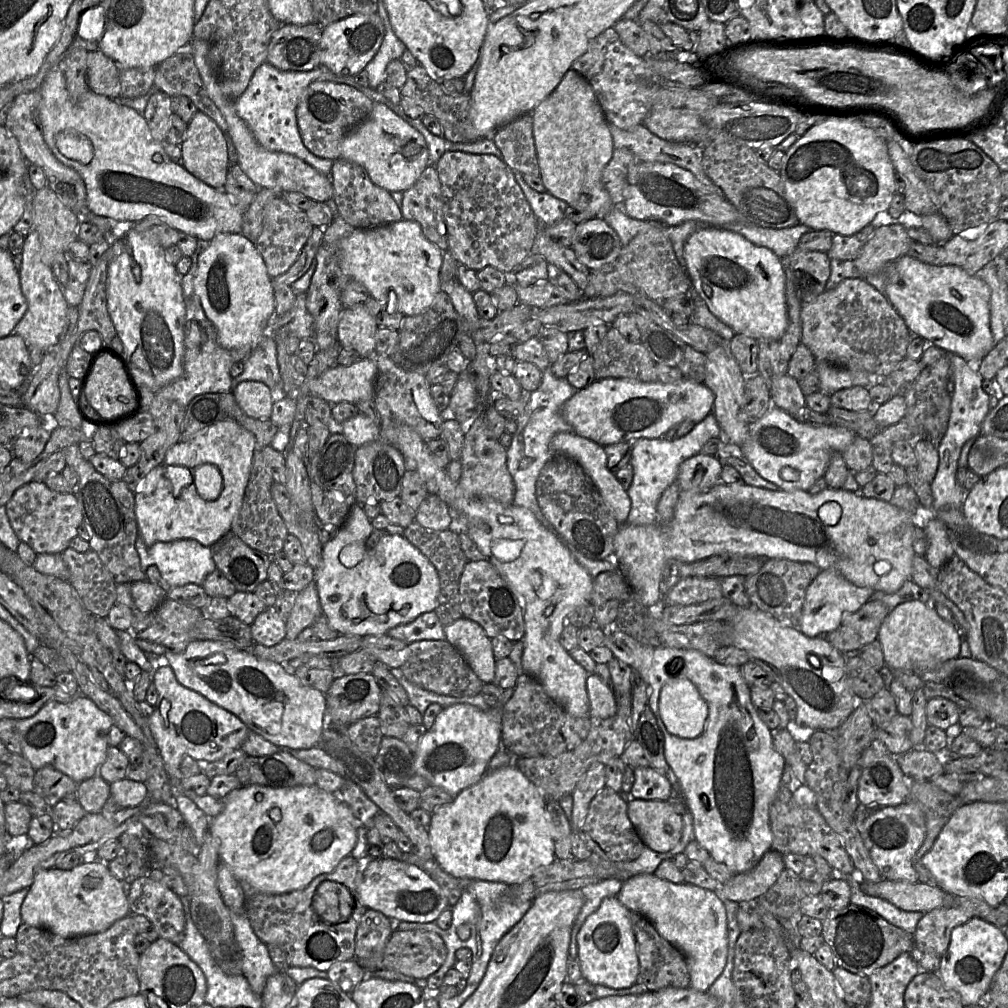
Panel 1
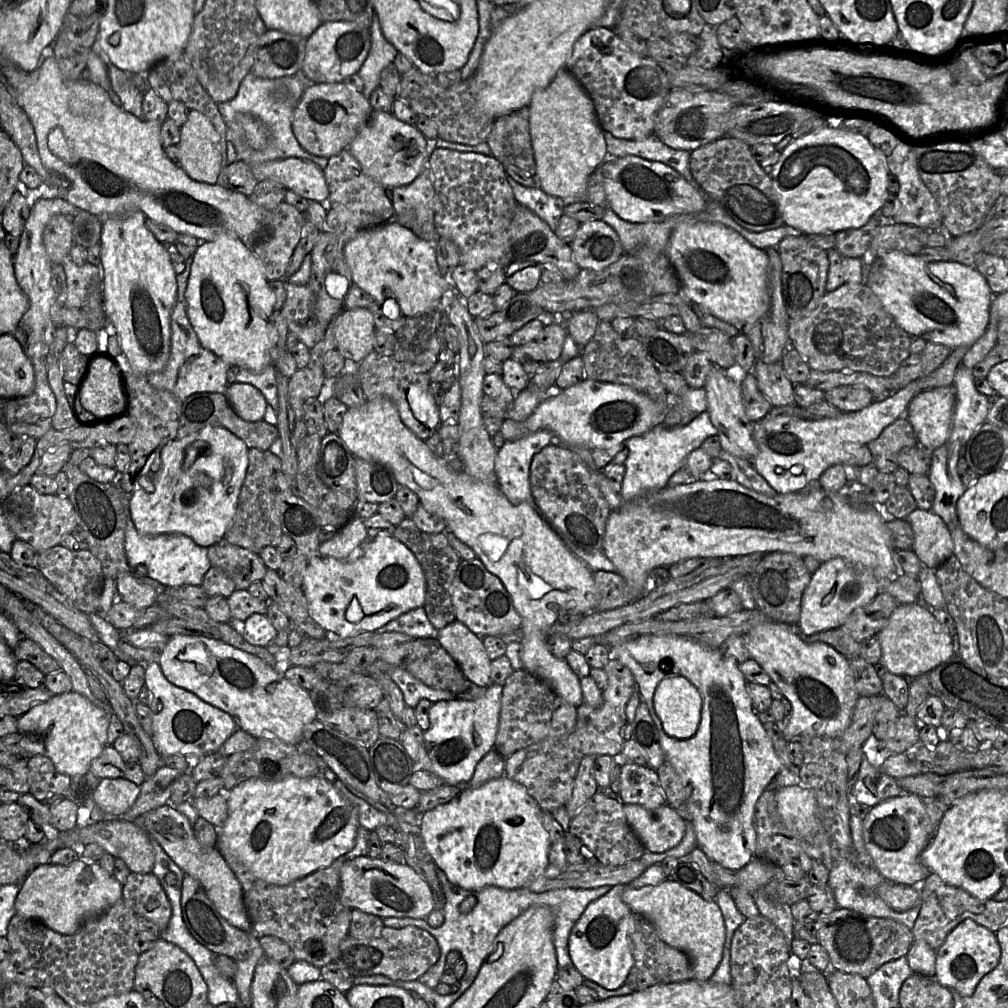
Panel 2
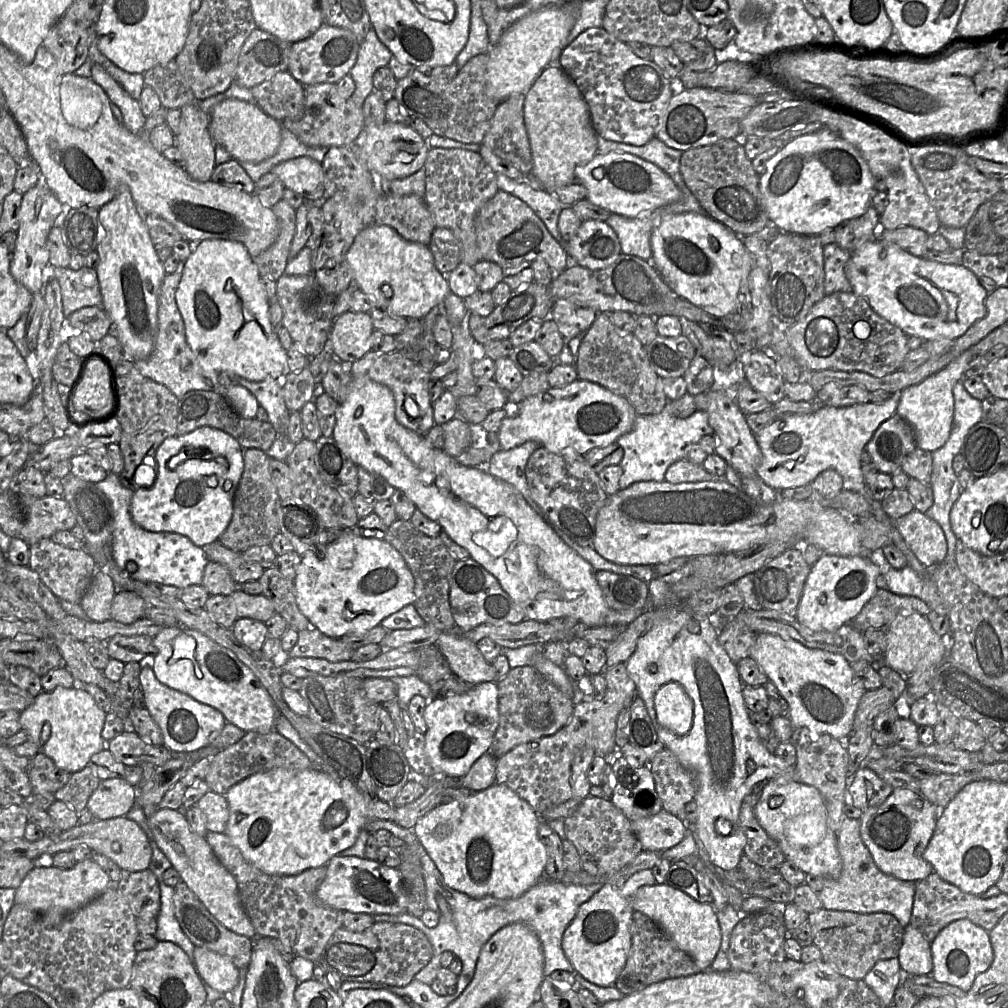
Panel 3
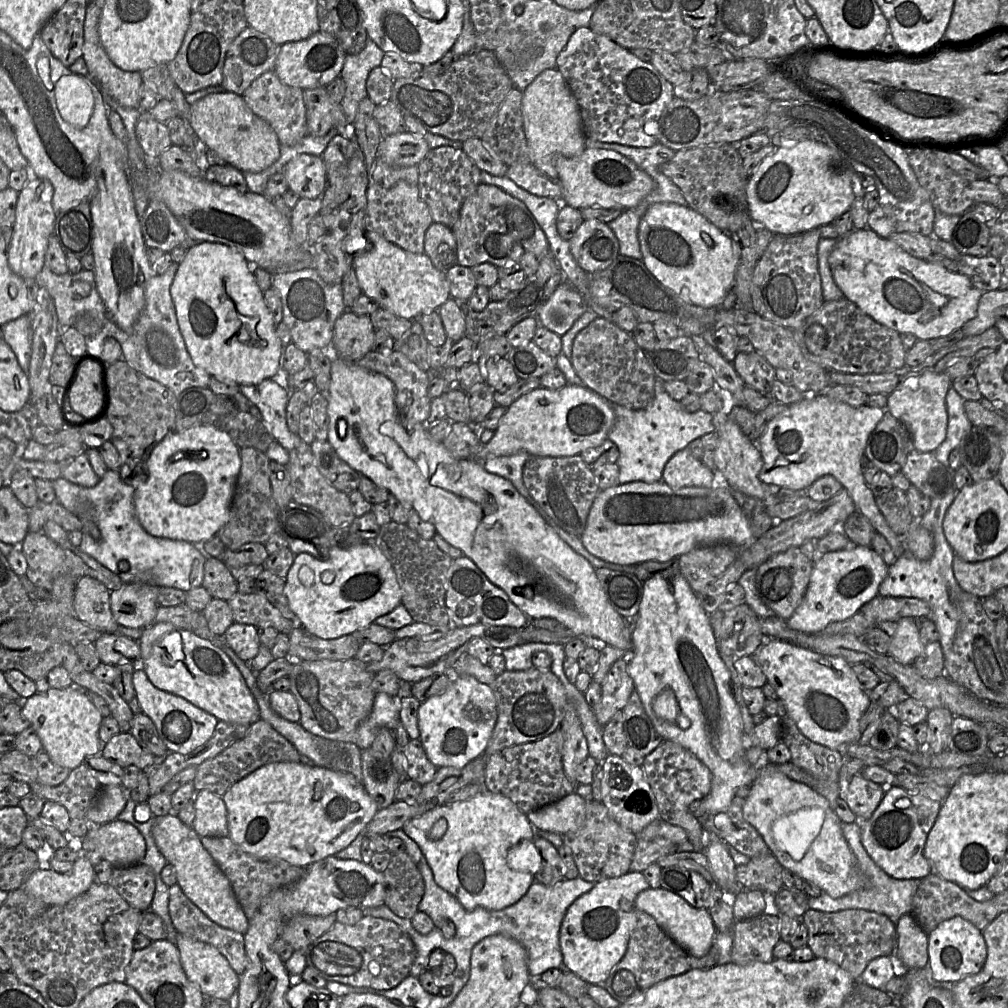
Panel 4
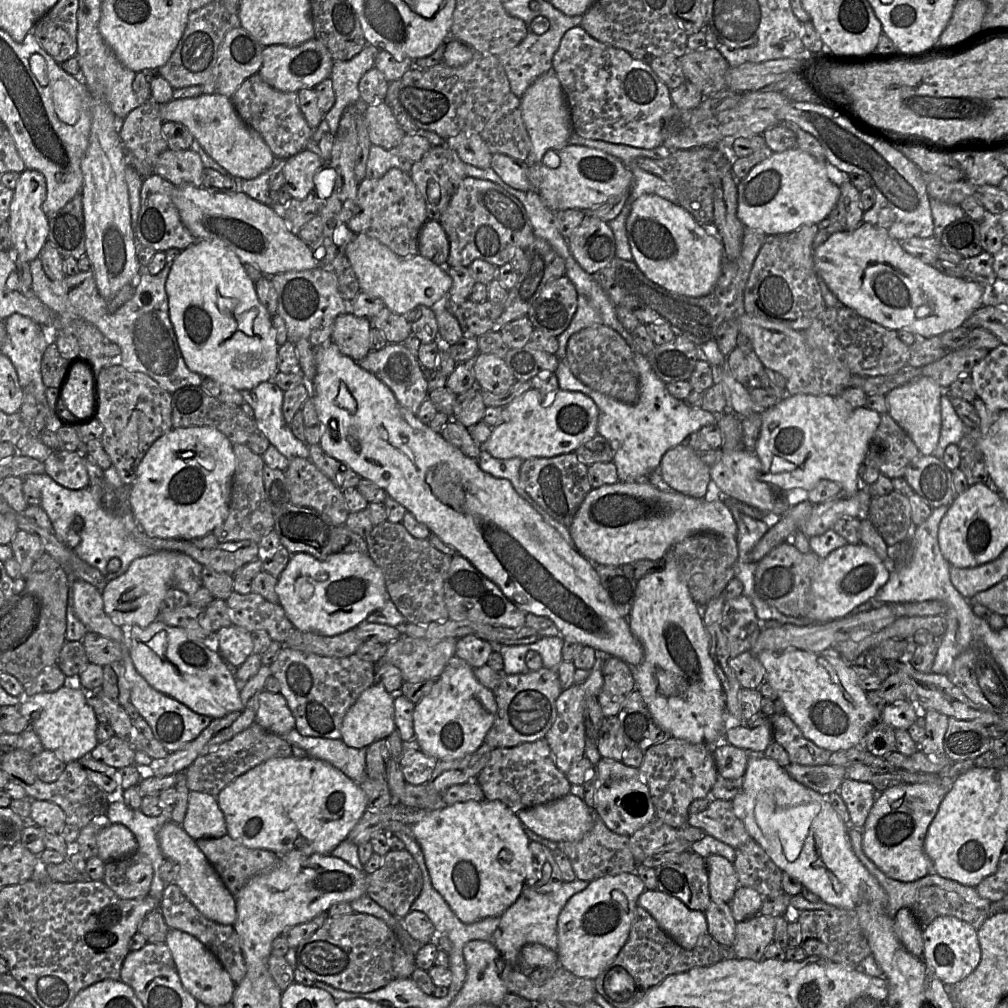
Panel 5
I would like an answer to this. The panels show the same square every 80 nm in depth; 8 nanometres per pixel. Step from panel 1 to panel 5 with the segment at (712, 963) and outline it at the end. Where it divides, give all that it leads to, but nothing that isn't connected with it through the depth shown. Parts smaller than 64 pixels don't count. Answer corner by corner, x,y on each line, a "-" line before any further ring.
645,890
637,905
645,909
659,927
675,943
686,950
693,949
698,939
707,933
705,912
689,909
679,899
658,890

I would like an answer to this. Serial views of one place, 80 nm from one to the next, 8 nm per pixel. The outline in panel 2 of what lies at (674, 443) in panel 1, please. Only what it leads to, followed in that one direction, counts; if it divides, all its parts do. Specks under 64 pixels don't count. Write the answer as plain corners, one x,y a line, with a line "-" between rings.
708,411
698,414
688,425
681,428
665,428
658,425
640,436
634,436
623,443
628,449
624,462
625,475
620,496
624,504
637,502
640,498
668,487
670,477
686,464
689,454
699,448
703,441
717,435

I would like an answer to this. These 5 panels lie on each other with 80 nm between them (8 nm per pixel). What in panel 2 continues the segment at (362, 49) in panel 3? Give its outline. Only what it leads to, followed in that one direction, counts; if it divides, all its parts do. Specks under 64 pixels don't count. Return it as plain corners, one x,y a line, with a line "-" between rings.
374,13
369,29
371,46
367,58
358,71
363,80
362,94
369,98
379,86
382,70
393,63
398,50
383,35
377,15

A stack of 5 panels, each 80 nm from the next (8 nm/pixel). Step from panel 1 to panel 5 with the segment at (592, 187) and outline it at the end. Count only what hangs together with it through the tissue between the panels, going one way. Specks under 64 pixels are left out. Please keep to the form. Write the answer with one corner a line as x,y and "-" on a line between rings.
548,71
538,77
520,99
522,119
531,143
531,152
525,162
528,166
542,162
547,151
558,151
567,146
572,133
572,125
565,94
553,71

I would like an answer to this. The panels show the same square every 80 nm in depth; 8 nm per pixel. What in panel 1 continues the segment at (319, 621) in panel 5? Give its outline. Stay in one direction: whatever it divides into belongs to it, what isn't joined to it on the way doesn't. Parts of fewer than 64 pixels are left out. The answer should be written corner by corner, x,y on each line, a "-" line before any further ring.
355,504
336,536
323,545
322,562
314,568
322,613
326,615
331,628
341,635
381,635
388,630
416,619
419,615
434,611
440,591
439,576
429,560
403,535
384,533
378,543
367,549
366,540
374,532
371,520
363,506

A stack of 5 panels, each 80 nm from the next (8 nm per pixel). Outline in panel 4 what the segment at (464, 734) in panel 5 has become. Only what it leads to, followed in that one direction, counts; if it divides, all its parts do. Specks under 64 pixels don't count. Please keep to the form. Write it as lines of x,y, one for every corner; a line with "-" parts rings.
458,675
443,694
428,698
418,709
419,739
427,757
436,767
465,767
485,755
497,715
492,687
472,676

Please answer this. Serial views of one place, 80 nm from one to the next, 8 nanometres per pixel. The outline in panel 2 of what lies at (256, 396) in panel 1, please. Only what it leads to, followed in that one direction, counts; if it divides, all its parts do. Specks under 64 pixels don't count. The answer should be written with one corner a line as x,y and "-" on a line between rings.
239,382
230,383
224,395
243,420
249,422
263,420
268,404
261,391
253,385

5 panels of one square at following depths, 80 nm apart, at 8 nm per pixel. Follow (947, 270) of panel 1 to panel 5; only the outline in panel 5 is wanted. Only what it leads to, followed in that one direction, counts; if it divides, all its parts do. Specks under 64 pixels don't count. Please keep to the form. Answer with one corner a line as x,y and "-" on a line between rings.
861,223
856,229
852,231
839,231
827,238
827,240
820,246
814,249
813,252
814,267
818,278
821,278
831,292
837,297
843,306
853,309
860,316
873,321
881,326
891,330
907,330
914,335
919,335
924,338
930,338
932,336
940,336
941,334
956,329
962,326
965,321
982,306
982,296
985,291
985,287
977,282
971,282
963,278
956,278
944,275
931,265
925,264
920,259
907,253
900,245
899,241
892,238
888,232
879,227
875,227
868,223

